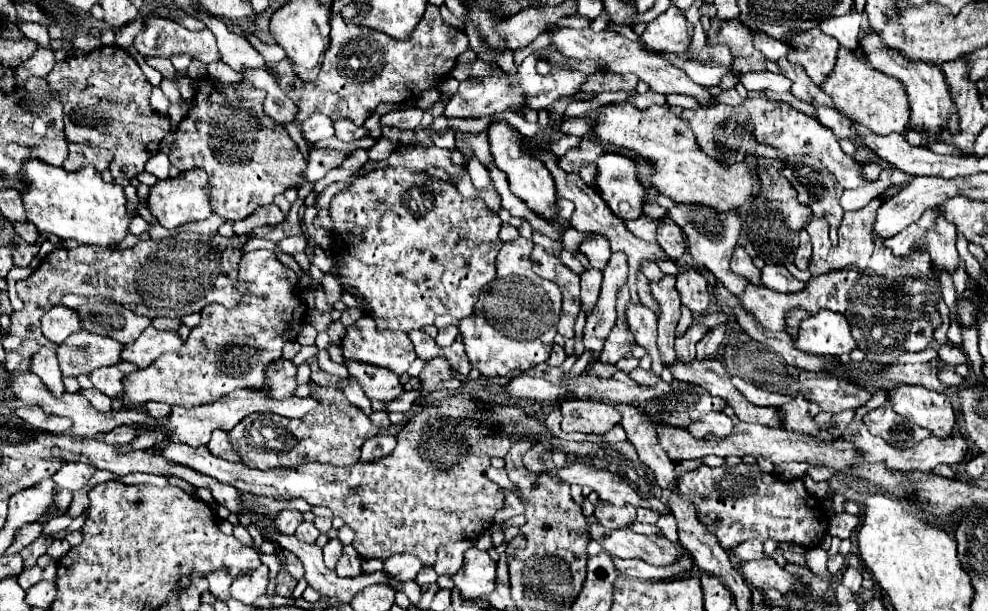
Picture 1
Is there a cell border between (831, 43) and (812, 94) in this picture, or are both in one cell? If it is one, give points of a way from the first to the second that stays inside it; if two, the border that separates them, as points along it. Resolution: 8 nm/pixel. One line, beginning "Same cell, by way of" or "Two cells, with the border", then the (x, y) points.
Two cells, with the border (787, 59), (788, 62), (804, 68), (805, 73), (812, 79), (812, 82), (816, 86), (822, 87)

